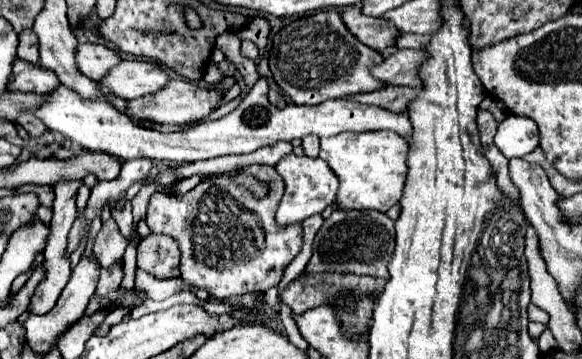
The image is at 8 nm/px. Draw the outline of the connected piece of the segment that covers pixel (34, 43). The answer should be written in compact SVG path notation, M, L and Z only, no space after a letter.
M28 28L28 30L22 30L18 34L20 38L20 44L18 44L18 58L30 62L30 64L40 64L38 60L38 38L34 36L34 32Z

